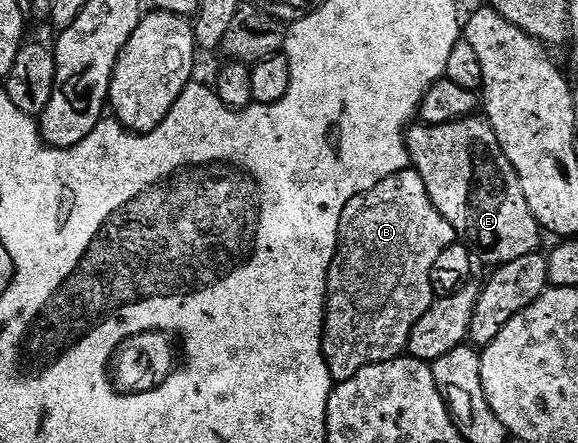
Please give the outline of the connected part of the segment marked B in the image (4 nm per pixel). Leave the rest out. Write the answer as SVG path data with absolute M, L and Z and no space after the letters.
M412 167L383 179L383 183L375 183L375 187L371 187L371 191L363 191L363 195L355 195L355 199L351 199L351 203L347 203L347 207L343 207L343 215L339 219L339 231L337 232L337 254L333 257L327 279L325 330L321 340L321 350L334 382L351 379L368 365L393 361L408 350L411 331L415 327L415 323L419 323L419 319L423 319L423 315L427 315L427 311L435 300L433 280L431 279L435 259L439 259L439 255L443 255L443 251L447 251L447 247L454 245L457 240L456 231L451 227L451 223L447 223L447 219L443 219L443 215L439 215L435 203L431 203L431 199L427 195L427 187L423 187L423 179L419 179L416 169Z

